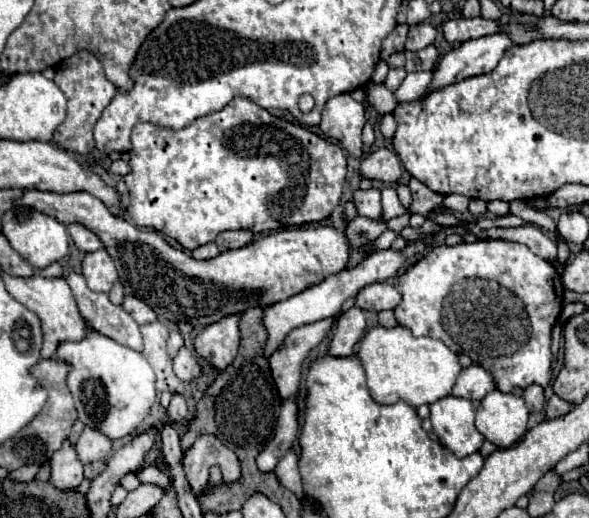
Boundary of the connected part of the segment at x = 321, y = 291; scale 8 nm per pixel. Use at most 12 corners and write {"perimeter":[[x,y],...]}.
{"perimeter":[[430,238],[370,254],[262,314],[268,350],[288,330],[336,314],[372,282],[398,274]]}

